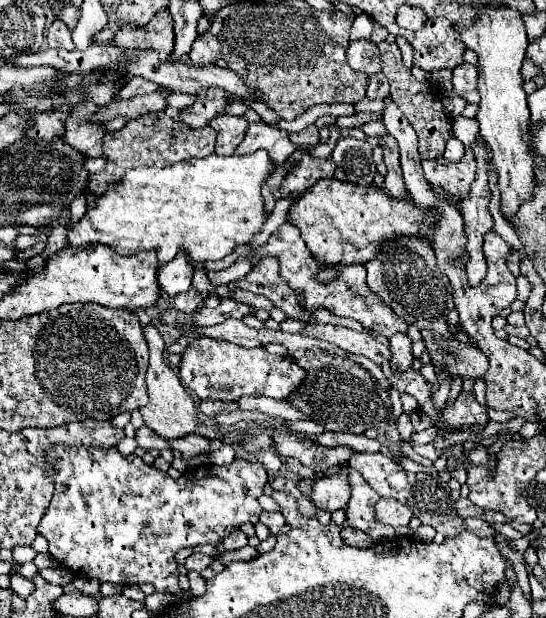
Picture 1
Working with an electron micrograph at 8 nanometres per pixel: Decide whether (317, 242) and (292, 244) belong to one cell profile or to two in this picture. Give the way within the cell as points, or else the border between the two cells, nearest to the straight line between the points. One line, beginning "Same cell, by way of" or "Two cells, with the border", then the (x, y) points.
Two cells, with the border (288, 222), (293, 223), (295, 227), (299, 228), (301, 237), (307, 244), (308, 250), (310, 250), (315, 259), (319, 260), (319, 263), (364, 266)

